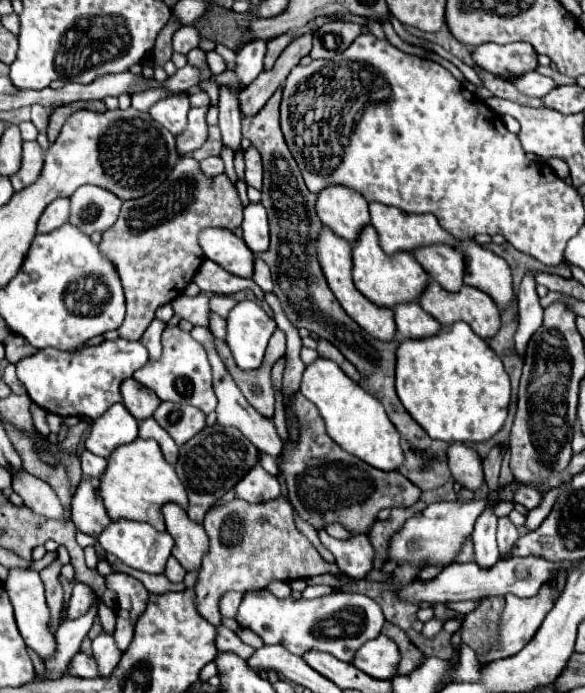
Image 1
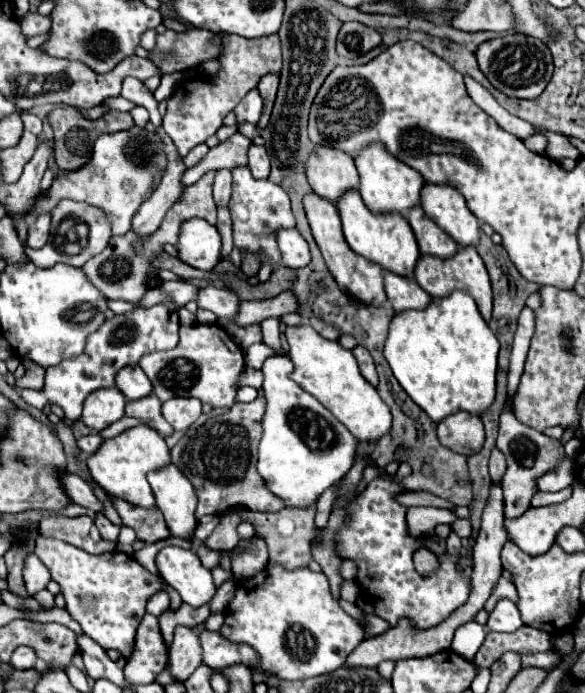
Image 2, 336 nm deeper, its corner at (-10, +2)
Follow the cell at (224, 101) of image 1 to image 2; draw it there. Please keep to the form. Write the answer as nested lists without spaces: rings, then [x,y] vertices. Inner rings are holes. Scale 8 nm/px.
[[[248,165],[232,169],[232,199],[230,199],[230,215],[232,215],[232,225],[234,225],[234,245],[238,249],[254,251],[260,253],[264,251],[266,255],[272,257],[272,265],[280,263],[280,251],[276,247],[274,233],[280,227],[294,227],[294,215],[290,209],[288,195],[280,185],[264,179],[258,181],[252,177]]]

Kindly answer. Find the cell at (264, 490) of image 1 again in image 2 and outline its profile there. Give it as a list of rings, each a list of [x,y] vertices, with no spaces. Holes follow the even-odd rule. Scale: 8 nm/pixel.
[[[232,509],[230,513],[226,513],[224,517],[220,517],[220,525],[214,529],[214,533],[204,541],[210,549],[216,551],[230,551],[236,547],[236,543],[240,541],[238,537],[238,525],[242,521],[242,513],[246,509]]]

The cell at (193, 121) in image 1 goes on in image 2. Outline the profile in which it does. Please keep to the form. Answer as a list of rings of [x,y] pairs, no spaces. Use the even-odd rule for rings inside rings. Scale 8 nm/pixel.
[[[228,35],[224,41],[224,51],[218,59],[222,63],[222,69],[216,77],[210,79],[196,79],[196,81],[180,81],[174,89],[168,109],[164,115],[164,131],[178,147],[178,153],[186,157],[186,153],[198,145],[204,143],[210,135],[216,133],[216,129],[222,125],[224,117],[240,103],[244,93],[248,93],[252,87],[258,85],[260,77],[266,73],[280,73],[282,67],[282,53],[280,53],[280,39],[278,35],[272,37],[256,37],[256,39],[244,39],[240,35]]]

